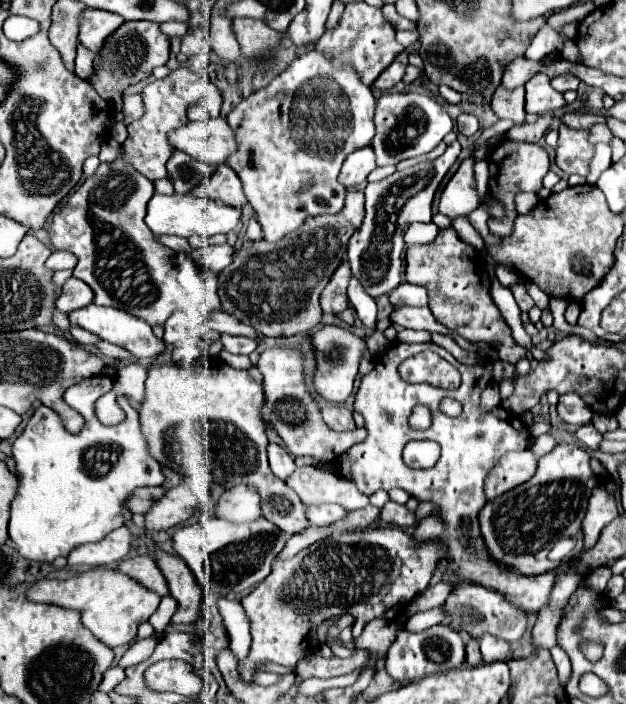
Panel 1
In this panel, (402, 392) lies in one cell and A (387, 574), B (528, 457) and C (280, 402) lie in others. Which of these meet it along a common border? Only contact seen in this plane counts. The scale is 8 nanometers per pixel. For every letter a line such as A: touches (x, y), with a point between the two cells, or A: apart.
A: touches (440, 549)
B: touches (492, 468)
C: touches (355, 443)

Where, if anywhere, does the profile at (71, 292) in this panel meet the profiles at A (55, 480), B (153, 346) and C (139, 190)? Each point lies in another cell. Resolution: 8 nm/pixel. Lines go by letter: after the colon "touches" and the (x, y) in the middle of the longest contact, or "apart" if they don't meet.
A: apart
B: touches (80, 308)
C: touches (87, 284)

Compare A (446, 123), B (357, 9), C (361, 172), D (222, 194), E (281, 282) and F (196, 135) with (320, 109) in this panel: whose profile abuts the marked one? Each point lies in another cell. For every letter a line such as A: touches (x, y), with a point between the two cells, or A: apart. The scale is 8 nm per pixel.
A: touches (375, 120)
B: touches (342, 66)
C: touches (343, 163)
D: touches (238, 179)
E: touches (307, 217)
F: touches (233, 140)

